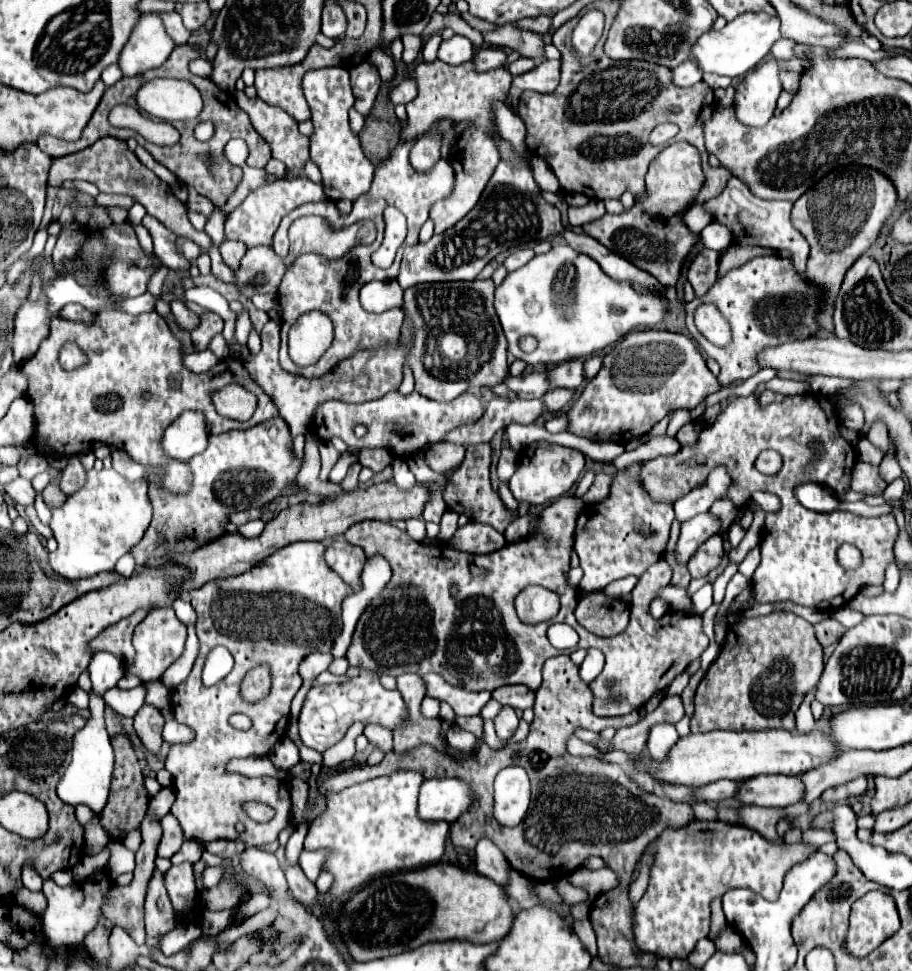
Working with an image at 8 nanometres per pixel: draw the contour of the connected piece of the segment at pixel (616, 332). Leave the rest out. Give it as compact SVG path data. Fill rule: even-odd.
M564 242L554 244L550 248L550 252L534 256L526 266L510 272L494 292L494 310L500 318L504 334L508 338L508 350L514 354L514 358L520 358L532 366L536 366L536 364L556 366L566 360L578 360L578 358L586 358L586 356L604 352L604 348L616 344L624 334L628 334L632 330L654 328L656 324L664 322L672 314L670 300L666 300L660 294L636 290L628 282L618 282L618 280L610 278L598 266L596 260L592 260L586 254L578 254ZM524 334L532 334L538 338L536 352L526 354L520 350L518 338Z

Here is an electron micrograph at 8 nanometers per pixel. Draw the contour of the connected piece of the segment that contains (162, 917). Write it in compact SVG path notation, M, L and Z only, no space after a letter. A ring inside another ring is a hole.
M156 868L150 882L148 882L148 894L146 894L146 944L152 948L158 948L158 940L162 934L170 932L176 922L174 922L174 910L170 904L170 898L166 894L164 886L164 874Z

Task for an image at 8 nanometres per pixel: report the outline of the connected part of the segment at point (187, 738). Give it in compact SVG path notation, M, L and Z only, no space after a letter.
M168 720L166 726L164 726L164 740L168 744L188 744L194 740L194 732L192 728L176 722L176 720Z

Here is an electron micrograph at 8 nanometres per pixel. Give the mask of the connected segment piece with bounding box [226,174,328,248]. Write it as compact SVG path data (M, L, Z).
M304 174L298 178L292 178L292 180L280 178L280 180L266 184L266 186L250 192L246 196L246 200L226 220L226 238L228 240L240 240L250 248L252 246L272 246L274 232L278 230L280 220L288 212L292 212L300 204L322 202L322 200L328 200L324 194L324 188L320 184L314 184L312 180L308 180Z

